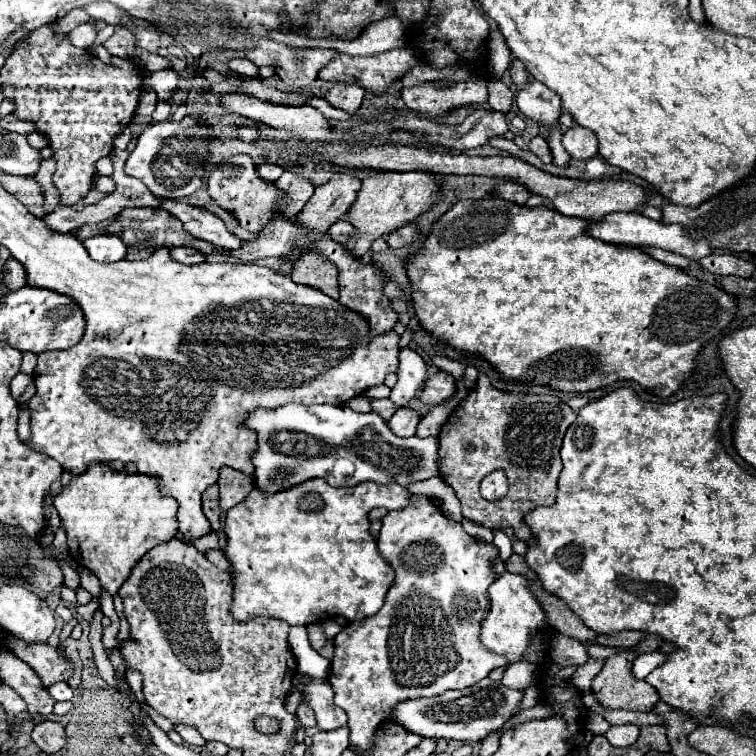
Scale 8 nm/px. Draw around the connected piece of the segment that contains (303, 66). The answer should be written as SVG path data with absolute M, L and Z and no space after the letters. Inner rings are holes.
M260 38L254 48L244 52L246 58L250 58L258 66L274 66L276 74L294 88L306 88L318 76L318 72L338 54L338 50L332 48L294 52L286 44L274 42L270 38Z

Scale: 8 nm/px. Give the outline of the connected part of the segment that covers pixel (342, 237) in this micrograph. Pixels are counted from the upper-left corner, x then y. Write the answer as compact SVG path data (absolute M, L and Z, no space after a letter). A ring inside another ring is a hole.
M338 220L330 226L328 234L330 234L330 238L338 240L340 244L346 244L348 240L352 240L352 236L356 236L356 226L348 224L346 220Z

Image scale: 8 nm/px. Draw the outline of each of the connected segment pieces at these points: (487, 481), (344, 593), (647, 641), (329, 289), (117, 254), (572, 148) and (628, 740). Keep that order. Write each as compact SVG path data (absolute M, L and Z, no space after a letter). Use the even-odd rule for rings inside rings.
M502 470L490 472L480 484L480 492L486 500L500 500L500 496L508 492L508 480L504 472Z
M316 478L272 496L254 486L244 502L226 512L224 554L230 562L228 572L234 588L232 618L236 622L248 622L256 616L272 616L292 626L306 626L330 616L344 616L352 622L376 614L384 606L386 592L394 582L394 570L388 568L378 552L376 540L368 532L368 512L380 507L388 511L406 508L408 502L412 502L412 494L396 482L364 482L354 488L332 488L326 480Z
M650 634L636 648L633 648L637 650L624 651L624 654L610 656L604 662L604 668L600 670L600 674L592 682L592 692L598 698L598 702L602 702L606 708L620 708L620 710L632 710L632 712L650 712L650 710L654 710L656 702L660 700L658 692L650 684L646 684L644 680L634 678L634 674L632 674L632 661L636 658L637 653L644 653L646 649L649 652L656 651L662 642L660 637Z
M316 252L300 254L298 260L294 262L290 278L298 284L314 286L328 294L330 298L338 300L338 270L322 254Z
M100 234L84 240L84 248L96 262L106 262L106 264L122 260L128 252L124 242L118 236L110 236L110 234Z
M574 126L566 130L562 136L562 146L576 160L590 160L598 152L596 136L592 134L592 130L582 126Z
M624 724L624 726L612 726L604 736L612 746L632 746L636 744L640 734L640 728L634 724Z

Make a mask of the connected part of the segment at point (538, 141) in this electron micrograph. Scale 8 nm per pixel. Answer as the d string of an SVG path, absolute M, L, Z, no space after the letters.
M542 136L532 138L532 142L530 142L530 150L532 150L544 164L550 164L550 162L552 162L552 154L550 154L548 142L546 142Z

